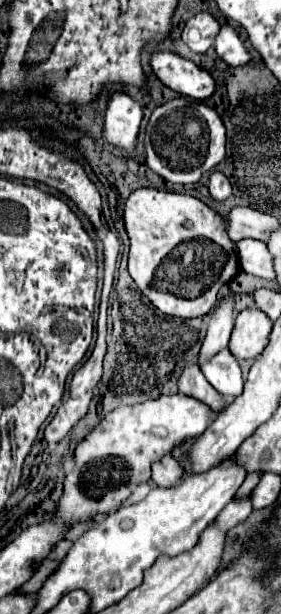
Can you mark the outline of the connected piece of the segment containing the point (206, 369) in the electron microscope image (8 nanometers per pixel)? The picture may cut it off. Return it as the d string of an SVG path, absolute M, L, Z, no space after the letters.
M227 348L213 356L209 362L205 362L201 366L201 372L205 374L207 382L225 398L235 398L243 392L241 368Z

